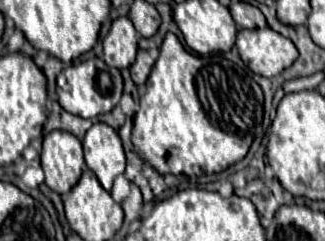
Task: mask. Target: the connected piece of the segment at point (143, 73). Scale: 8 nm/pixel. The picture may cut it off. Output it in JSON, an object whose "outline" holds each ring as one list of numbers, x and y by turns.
{"outline":[[140,49,138,55,136,55,136,61,132,63,130,67,130,73,132,73,132,81,136,85,144,85,150,71,152,71,152,65,154,65,154,59,150,57,150,53,146,49]]}

